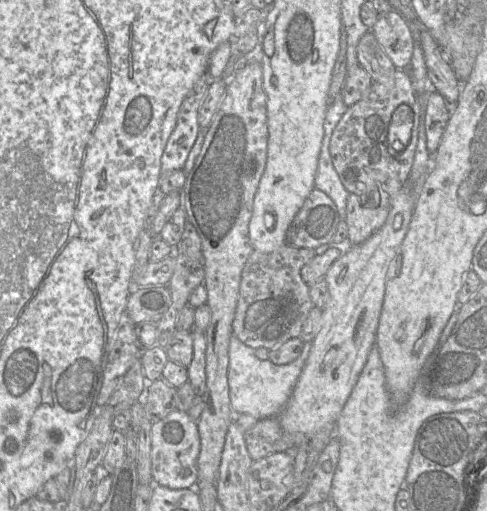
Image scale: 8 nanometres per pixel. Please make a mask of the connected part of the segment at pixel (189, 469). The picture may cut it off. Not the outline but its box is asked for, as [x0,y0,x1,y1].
[151,410,200,489]

